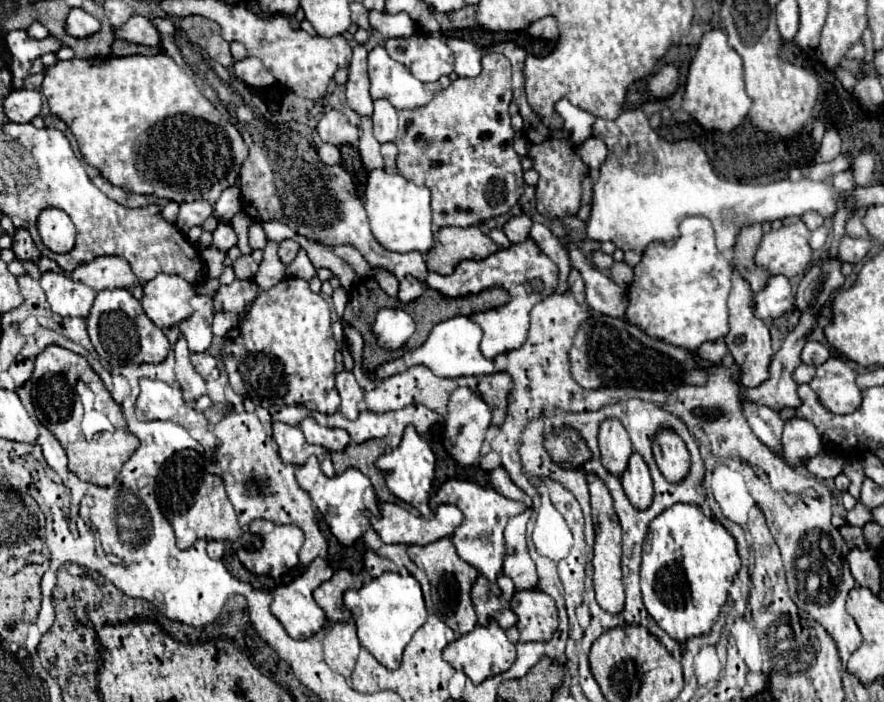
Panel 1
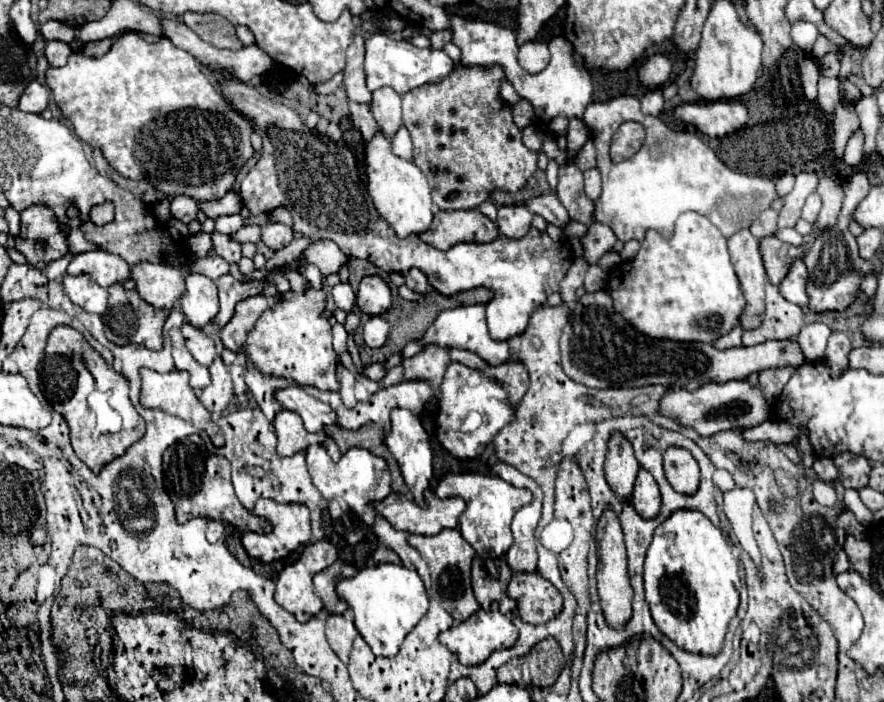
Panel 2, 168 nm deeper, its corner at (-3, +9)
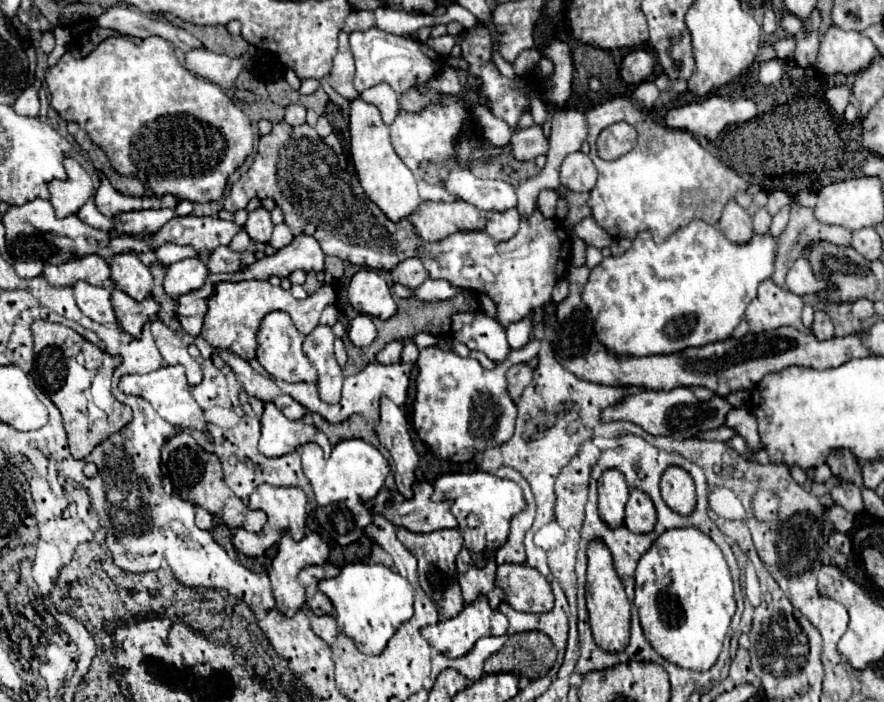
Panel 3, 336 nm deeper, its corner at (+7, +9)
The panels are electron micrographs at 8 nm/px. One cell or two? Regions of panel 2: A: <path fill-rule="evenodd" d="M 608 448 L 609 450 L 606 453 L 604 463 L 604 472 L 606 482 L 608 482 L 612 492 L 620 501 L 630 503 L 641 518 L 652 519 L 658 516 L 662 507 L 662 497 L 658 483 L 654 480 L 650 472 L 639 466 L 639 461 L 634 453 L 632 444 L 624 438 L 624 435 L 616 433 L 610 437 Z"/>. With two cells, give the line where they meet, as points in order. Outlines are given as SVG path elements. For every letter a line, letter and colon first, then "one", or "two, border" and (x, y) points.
A: two, border (641, 468), (634, 480), (629, 502)

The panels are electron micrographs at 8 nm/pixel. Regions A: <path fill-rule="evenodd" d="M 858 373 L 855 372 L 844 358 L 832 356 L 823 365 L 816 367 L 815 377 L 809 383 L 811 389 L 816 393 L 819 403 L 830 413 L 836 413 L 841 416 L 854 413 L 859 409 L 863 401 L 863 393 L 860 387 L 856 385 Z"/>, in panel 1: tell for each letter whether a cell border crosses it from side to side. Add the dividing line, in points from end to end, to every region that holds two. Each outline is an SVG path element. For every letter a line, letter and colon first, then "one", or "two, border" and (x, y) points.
A: one

